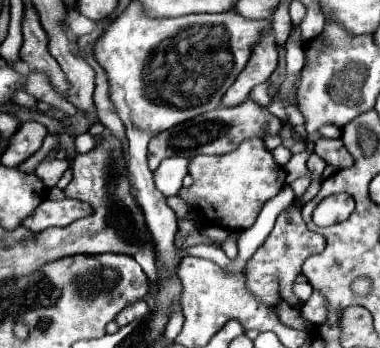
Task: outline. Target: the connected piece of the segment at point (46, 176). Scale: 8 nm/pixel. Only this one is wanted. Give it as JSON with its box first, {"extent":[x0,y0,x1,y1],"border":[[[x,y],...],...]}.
{"extent":[35,156,69,190],"border":[[[47,156],[47,158],[39,164],[39,168],[35,170],[35,174],[37,174],[37,176],[41,178],[41,182],[51,190],[51,188],[57,186],[61,174],[63,174],[67,168],[69,168],[69,162],[67,162],[67,160],[57,160],[55,156]]]}

